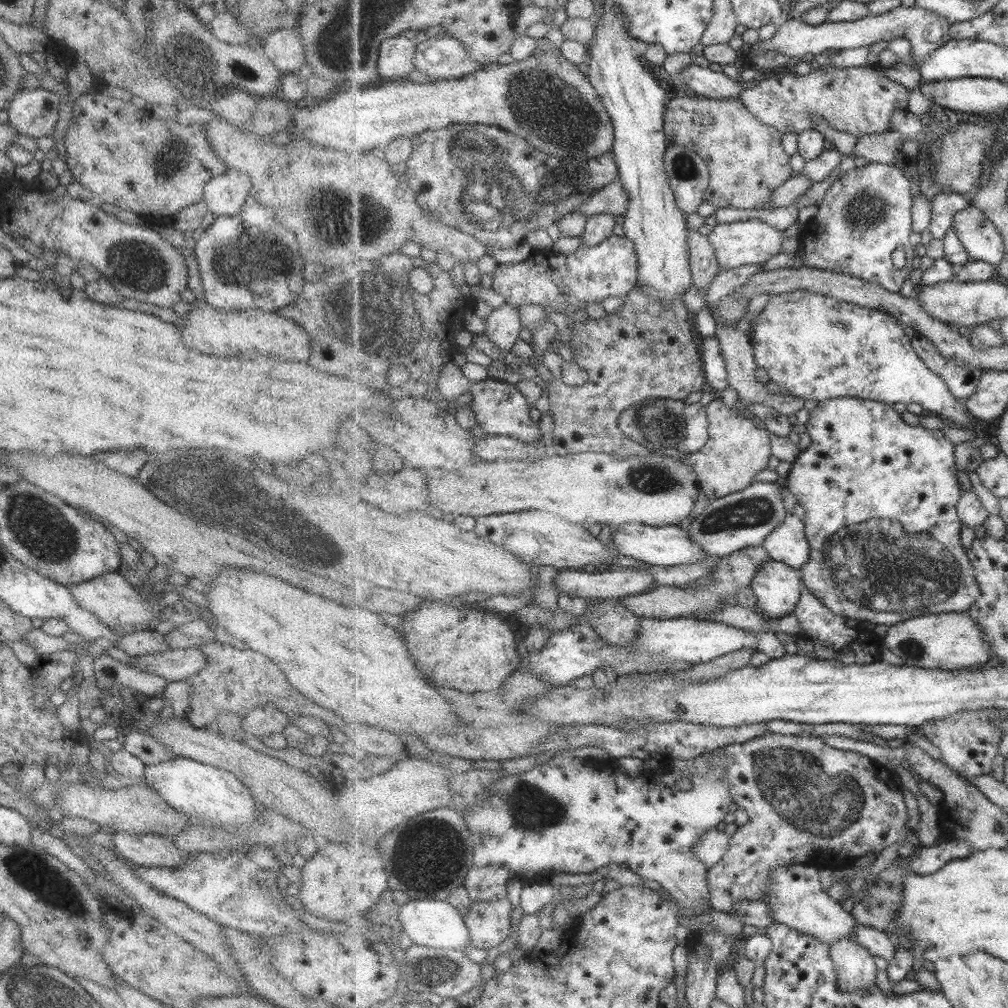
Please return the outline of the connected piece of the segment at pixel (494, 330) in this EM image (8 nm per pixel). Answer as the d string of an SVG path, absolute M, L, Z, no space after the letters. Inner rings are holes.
M506 302L494 309L486 318L482 333L502 352L509 351L521 339L524 326L519 307Z

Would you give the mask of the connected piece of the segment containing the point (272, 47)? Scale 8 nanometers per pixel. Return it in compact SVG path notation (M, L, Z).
M296 27L275 29L263 43L262 53L282 74L304 72L303 46Z

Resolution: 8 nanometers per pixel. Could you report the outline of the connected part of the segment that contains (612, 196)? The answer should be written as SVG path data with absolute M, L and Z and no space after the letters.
M616 181L595 195L591 195L583 204L579 211L588 217L603 213L625 216L630 205L629 194L622 184Z

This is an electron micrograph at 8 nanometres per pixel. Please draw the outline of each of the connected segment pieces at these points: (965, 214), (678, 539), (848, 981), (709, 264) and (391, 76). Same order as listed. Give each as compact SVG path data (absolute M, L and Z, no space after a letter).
M975 205L957 212L954 227L963 246L975 261L985 261L997 266L1007 258L1006 243L995 223Z
M639 523L621 525L619 530L613 530L611 542L619 549L623 556L631 557L652 566L677 566L681 564L695 564L703 561L709 555L703 547L691 539L687 527L681 525L647 526Z
M841 939L828 949L843 991L866 991L876 987L879 968L875 964L874 954L866 946L853 939Z
M688 228L689 241L690 241L690 265L691 272L693 274L693 282L695 288L698 288L698 293L705 296L705 305L706 305L706 296L709 294L709 286L711 282L719 276L721 269L720 264L718 263L718 255L715 252L714 246L711 244L709 235L703 235L701 232L698 232L697 229Z
M404 36L385 40L380 47L378 74L381 81L408 80L409 74L416 70L417 49L418 45Z

